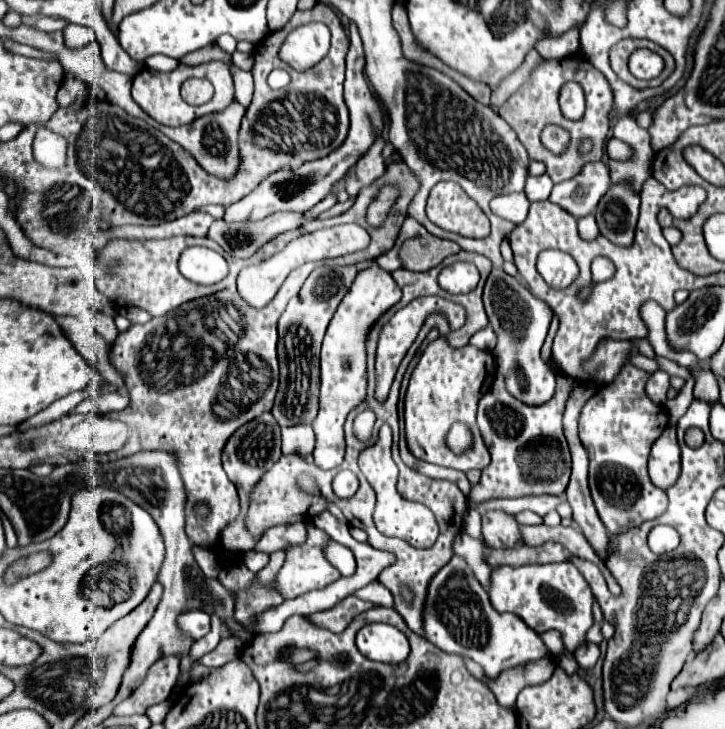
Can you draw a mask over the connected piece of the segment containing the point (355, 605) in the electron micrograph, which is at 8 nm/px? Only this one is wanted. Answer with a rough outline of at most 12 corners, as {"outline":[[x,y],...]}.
{"outline":[[350,595],[308,619],[342,633],[356,615],[376,605]]}

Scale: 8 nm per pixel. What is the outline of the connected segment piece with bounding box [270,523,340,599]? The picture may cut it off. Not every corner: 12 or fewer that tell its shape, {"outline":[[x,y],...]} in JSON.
{"outline":[[306,543],[286,549],[270,583],[284,599],[322,589],[340,577],[318,547]]}

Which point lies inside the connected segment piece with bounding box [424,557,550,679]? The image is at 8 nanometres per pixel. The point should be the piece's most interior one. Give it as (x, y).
(459, 618)

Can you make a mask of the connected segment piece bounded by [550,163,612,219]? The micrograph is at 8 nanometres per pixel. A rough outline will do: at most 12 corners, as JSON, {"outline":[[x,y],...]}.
{"outline":[[588,163],[554,185],[550,201],[580,219],[610,183],[608,163]]}

